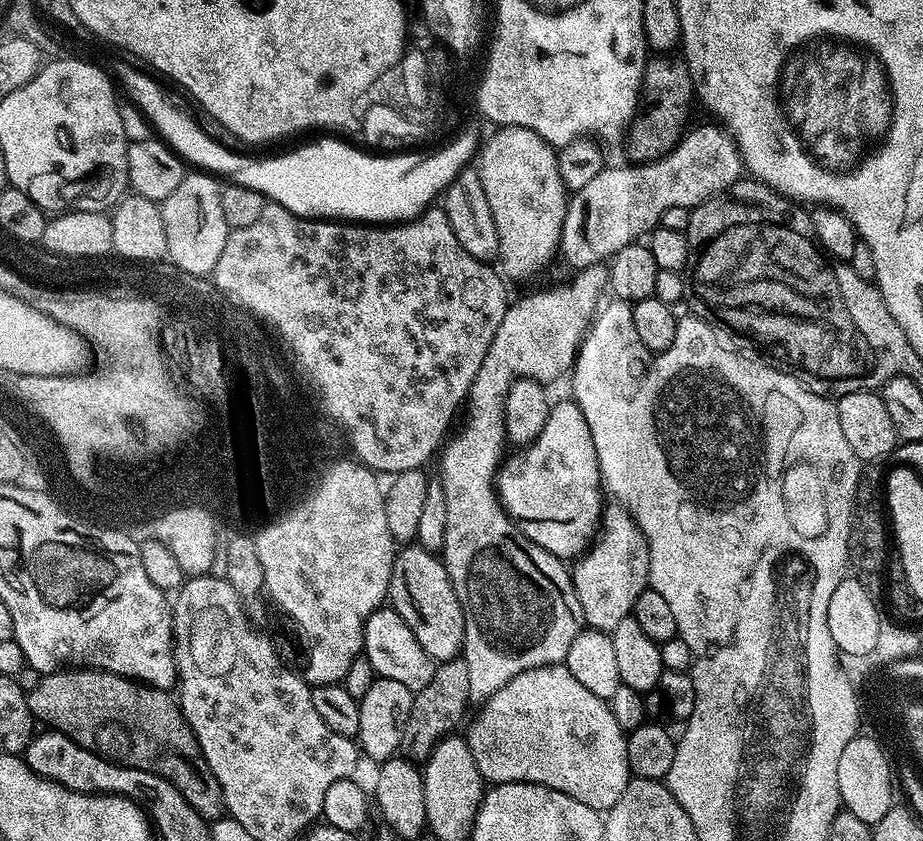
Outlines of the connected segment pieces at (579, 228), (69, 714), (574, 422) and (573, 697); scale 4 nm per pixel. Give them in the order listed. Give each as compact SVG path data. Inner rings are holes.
M704 124L693 132L685 131L679 144L667 156L662 156L658 160L636 162L628 166L632 168L604 166L590 182L586 183L586 186L571 193L568 213L560 231L559 251L562 256L564 252L565 258L573 264L573 269L579 270L592 264L605 263L615 256L618 250L647 237L652 229L659 225L666 210L671 210L673 206L691 210L703 200L708 200L720 192L727 192L731 184L741 179L742 161L732 137L723 127L712 124Z
M57 670L41 675L37 680L40 681L26 697L31 715L37 721L40 719L42 723L48 724L44 726L55 730L61 737L72 739L71 743L77 748L95 752L96 755L125 768L137 768L149 772L152 776L165 776L180 792L182 798L186 798L190 807L199 807L192 793L192 768L205 767L204 755L200 753L192 727L184 721L184 713L180 711L179 703L173 697L171 700L167 691L157 691L151 686L141 686L127 678L101 674L96 670Z
M567 399L552 404L546 426L542 434L538 434L536 441L517 451L520 452L517 456L509 455L502 464L502 480L504 476L502 503L513 521L541 520L544 524L568 524L553 534L552 541L547 541L548 551L556 558L567 557L567 552L572 558L579 557L593 543L602 524L602 507L600 508L602 481L598 454L594 450L594 438L590 438L590 426L586 426L582 410L577 406L575 399Z
M563 663L553 664L551 667L546 668L526 670L522 674L518 674L512 681L506 682L506 686L502 686L502 690L498 690L490 699L483 701L481 708L484 709L477 714L476 721L472 724L472 729L466 732L466 739L472 751L474 762L485 781L491 782L496 786L535 784L542 788L549 788L555 792L566 794L570 798L574 798L574 802L582 802L582 806L590 806L590 810L601 814L606 814L614 806L614 802L618 802L618 798L622 798L622 794L630 782L626 734L614 722L614 714L611 707L602 698L595 697L590 690L586 690L585 686L582 686L578 679L574 678Z

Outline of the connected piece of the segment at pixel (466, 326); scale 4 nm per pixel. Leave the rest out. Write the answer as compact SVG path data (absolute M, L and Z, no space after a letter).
M268 202L264 205L262 215L250 226L229 231L226 246L222 246L222 258L218 258L216 263L214 278L225 291L229 291L229 295L237 303L260 312L267 321L279 325L288 340L296 343L296 350L303 356L304 364L308 365L311 372L316 373L316 378L320 380L318 386L323 386L325 395L328 396L329 405L333 407L331 419L337 425L347 424L351 429L358 459L364 467L371 468L377 474L399 474L423 469L426 465L424 463L432 455L437 455L438 449L449 435L448 427L451 426L456 411L461 411L478 370L482 370L486 350L490 342L494 342L498 326L502 326L502 318L510 306L510 295L504 289L505 277L492 267L491 263L476 260L466 254L466 250L462 250L458 238L454 238L454 230L450 230L450 222L443 207L440 206L429 207L411 222L369 226L363 222L333 222L328 218L299 216L280 204Z

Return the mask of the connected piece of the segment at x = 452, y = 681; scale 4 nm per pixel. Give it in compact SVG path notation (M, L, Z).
M462 658L443 661L437 667L434 678L430 678L430 682L412 697L410 718L402 734L402 748L409 757L428 757L438 741L459 729L456 727L459 726L464 711L470 707L469 690L470 677L466 671L466 662Z

